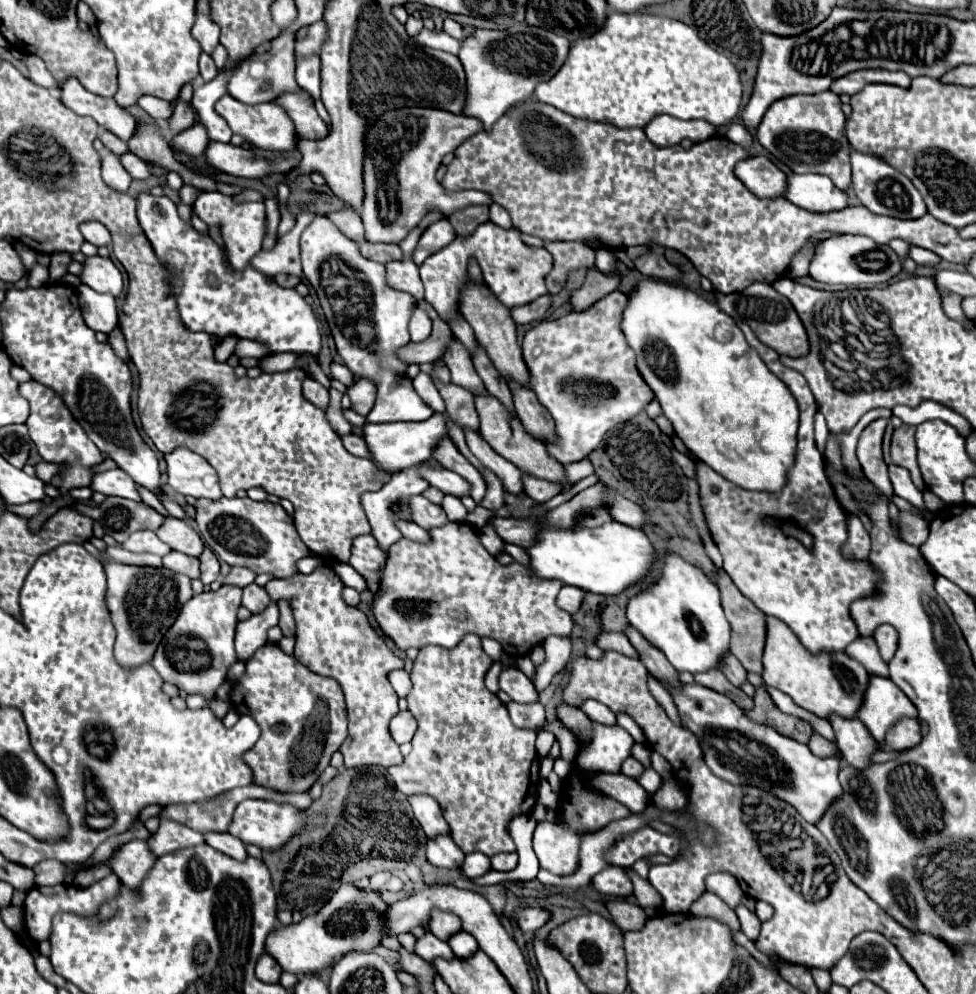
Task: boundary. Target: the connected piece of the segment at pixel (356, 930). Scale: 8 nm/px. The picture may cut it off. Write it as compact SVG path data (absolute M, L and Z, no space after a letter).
M342 884L328 904L316 914L304 916L298 924L276 928L266 938L266 952L282 966L282 970L292 974L306 974L306 970L318 970L332 966L334 960L346 952L358 950L368 952L380 944L382 938L382 910L386 904L380 900L378 892L358 890L354 884Z

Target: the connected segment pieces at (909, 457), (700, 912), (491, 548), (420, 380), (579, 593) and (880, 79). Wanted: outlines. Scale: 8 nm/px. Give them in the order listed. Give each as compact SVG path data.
M902 424L900 428L894 430L892 434L892 446L890 446L890 456L896 466L902 466L910 472L912 482L918 490L924 490L924 482L916 464L916 446L914 446L914 426Z
M706 892L698 902L692 904L690 908L692 914L696 916L710 916L710 918L716 918L724 924L728 924L732 930L740 930L740 922L738 922L738 916L734 914L734 910L724 904L716 894L712 892Z
M486 524L480 529L480 535L482 545L491 555L496 556L502 552L502 548L506 543L496 534L492 524Z
M422 364L420 370L422 370L422 372L412 380L416 394L418 394L434 412L444 412L446 406L444 406L444 402L442 402L438 390L436 390L436 386L430 382L430 376L424 373L428 372L428 370L434 370L434 366L432 366L432 364Z
M562 586L560 594L556 596L556 606L566 610L568 614L574 614L574 612L578 612L582 598L584 598L584 590L576 590L574 586Z
M856 70L832 82L830 90L834 94L856 94L866 84L896 84L900 88L908 88L908 74L906 72L888 72L888 70Z

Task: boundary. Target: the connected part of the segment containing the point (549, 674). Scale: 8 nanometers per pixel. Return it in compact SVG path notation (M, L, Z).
M558 636L546 638L542 646L546 650L546 660L540 666L536 666L536 674L532 678L536 692L542 692L552 682L552 678L566 668L570 660L570 650L572 650L570 640L558 638Z

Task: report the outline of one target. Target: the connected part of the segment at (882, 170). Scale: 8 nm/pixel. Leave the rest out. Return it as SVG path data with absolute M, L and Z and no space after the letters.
M850 150L852 160L852 188L858 196L858 200L872 210L874 214L882 216L894 216L894 218L922 218L926 214L926 204L920 196L920 192L910 184L910 180L894 170L890 164L886 164L880 156L874 154L862 154L858 150Z

